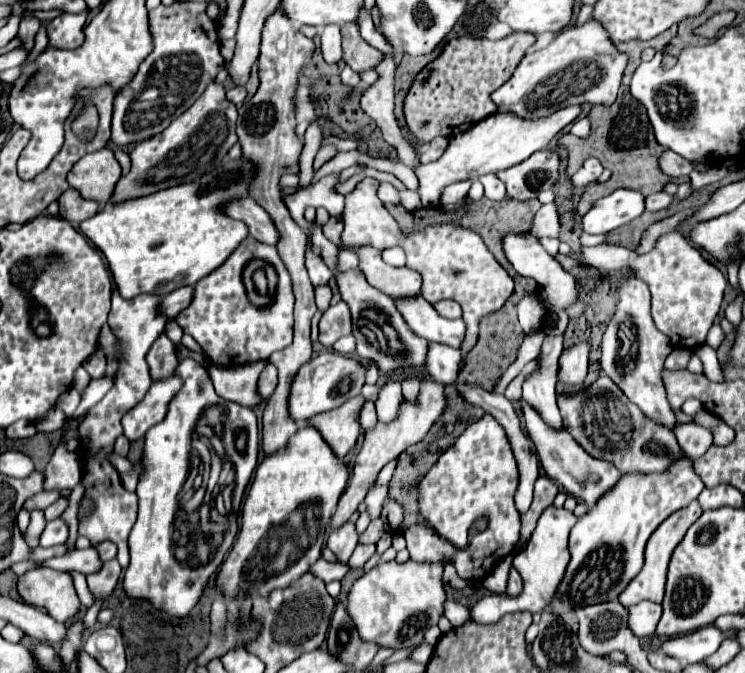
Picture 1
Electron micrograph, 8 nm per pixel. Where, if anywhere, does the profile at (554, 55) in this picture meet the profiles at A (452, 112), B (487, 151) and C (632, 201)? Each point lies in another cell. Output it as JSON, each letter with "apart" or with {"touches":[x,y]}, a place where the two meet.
{"A":{"touches":[503,84]},"B":{"touches":[539,116]},"C":"apart"}

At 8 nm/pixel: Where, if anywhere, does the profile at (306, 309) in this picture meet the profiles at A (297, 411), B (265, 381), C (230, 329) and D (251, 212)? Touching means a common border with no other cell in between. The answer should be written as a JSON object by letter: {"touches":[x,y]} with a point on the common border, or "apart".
{"A":{"touches":[289,391]},"B":{"touches":[277,377]},"C":{"touches":[286,268]},"D":{"touches":[270,217]}}

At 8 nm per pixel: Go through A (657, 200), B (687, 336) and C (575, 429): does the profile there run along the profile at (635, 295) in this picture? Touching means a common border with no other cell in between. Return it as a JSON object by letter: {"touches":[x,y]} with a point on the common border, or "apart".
{"A":"apart","B":{"touches":[651,308]},"C":{"touches":[635,404]}}

